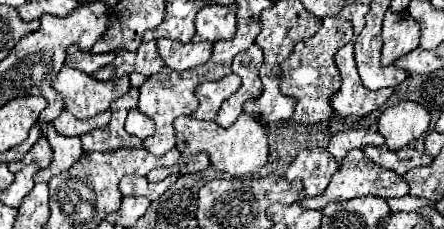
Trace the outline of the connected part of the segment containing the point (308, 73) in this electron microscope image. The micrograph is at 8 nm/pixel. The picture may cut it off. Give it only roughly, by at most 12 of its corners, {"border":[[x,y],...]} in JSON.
{"border":[[326,17],[282,63],[292,119],[320,123],[340,89],[334,55],[352,23]]}

